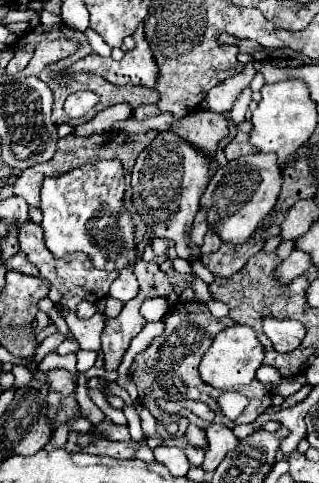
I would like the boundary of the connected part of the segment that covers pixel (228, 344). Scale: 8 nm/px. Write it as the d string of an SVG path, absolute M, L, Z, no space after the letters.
M235 325L217 333L213 345L207 349L207 353L199 363L199 375L207 385L225 391L237 385L249 385L255 379L255 371L259 369L261 361L263 361L263 347L257 341L255 331L247 325Z

